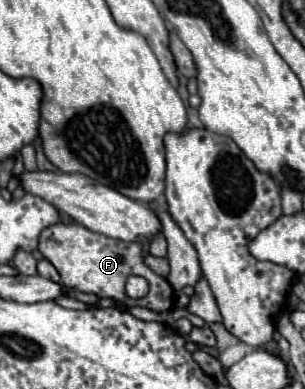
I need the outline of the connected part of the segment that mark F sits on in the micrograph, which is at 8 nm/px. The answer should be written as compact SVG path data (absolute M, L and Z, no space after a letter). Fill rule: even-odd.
M54 223L46 227L38 237L40 253L58 269L62 283L70 289L78 289L82 293L96 293L98 297L112 297L116 301L126 303L128 307L140 305L152 311L168 311L174 307L174 289L170 283L156 275L150 267L144 265L142 259L142 243L140 241L120 241L110 239L106 235L94 233L80 223ZM130 275L142 275L150 283L150 293L142 299L130 299L124 291L124 283Z

